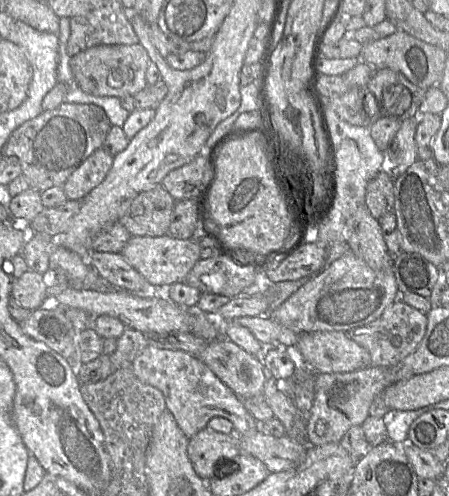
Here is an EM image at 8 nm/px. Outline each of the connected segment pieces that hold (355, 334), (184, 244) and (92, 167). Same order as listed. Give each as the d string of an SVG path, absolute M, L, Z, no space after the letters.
M398 299L386 308L379 318L348 330L346 334L369 352L371 366L394 367L417 349L425 335L427 323L426 313Z
M166 234L159 237L132 236L120 254L153 289L159 289L165 294L165 289L171 284L184 282L187 274L200 259L200 251L197 240L176 239Z
M98 149L87 157L62 186L67 199L81 201L101 184L111 169L113 158L103 149Z

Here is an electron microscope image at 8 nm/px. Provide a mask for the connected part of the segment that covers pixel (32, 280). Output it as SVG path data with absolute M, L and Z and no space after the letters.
M27 270L11 285L11 298L22 308L34 311L49 297L49 277L51 270L41 275Z

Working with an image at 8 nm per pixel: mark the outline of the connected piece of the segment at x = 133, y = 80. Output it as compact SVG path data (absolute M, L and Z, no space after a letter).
M99 45L81 51L69 60L70 69L75 83L85 93L99 97L134 96L148 87L146 70L150 63L149 56L142 45Z

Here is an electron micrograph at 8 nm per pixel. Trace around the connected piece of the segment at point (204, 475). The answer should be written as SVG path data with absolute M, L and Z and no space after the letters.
M206 427L198 432L194 437L189 439L187 446L188 457L194 467L197 475L203 480L215 478L216 464L223 460L219 467L219 475L216 477L221 479L230 475L227 469L223 472L226 463L234 464L231 459L241 453L239 436L234 434L223 434Z

